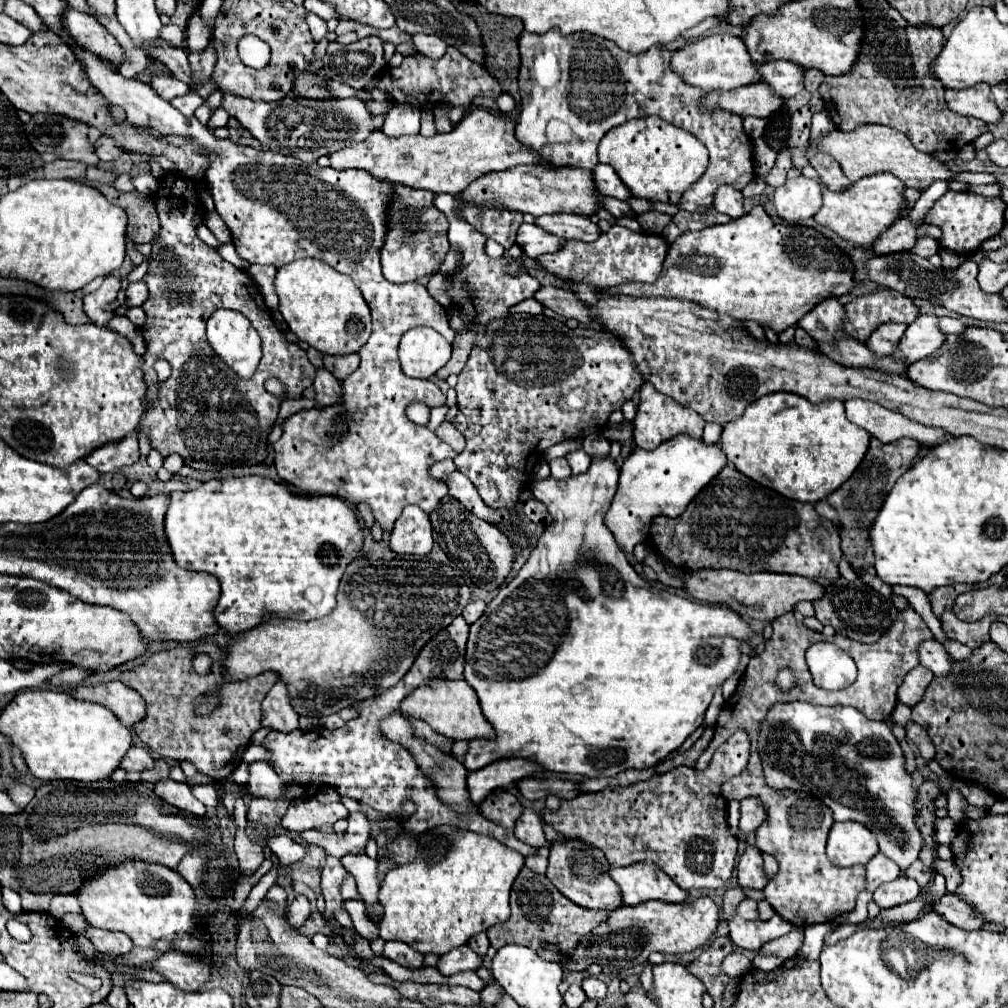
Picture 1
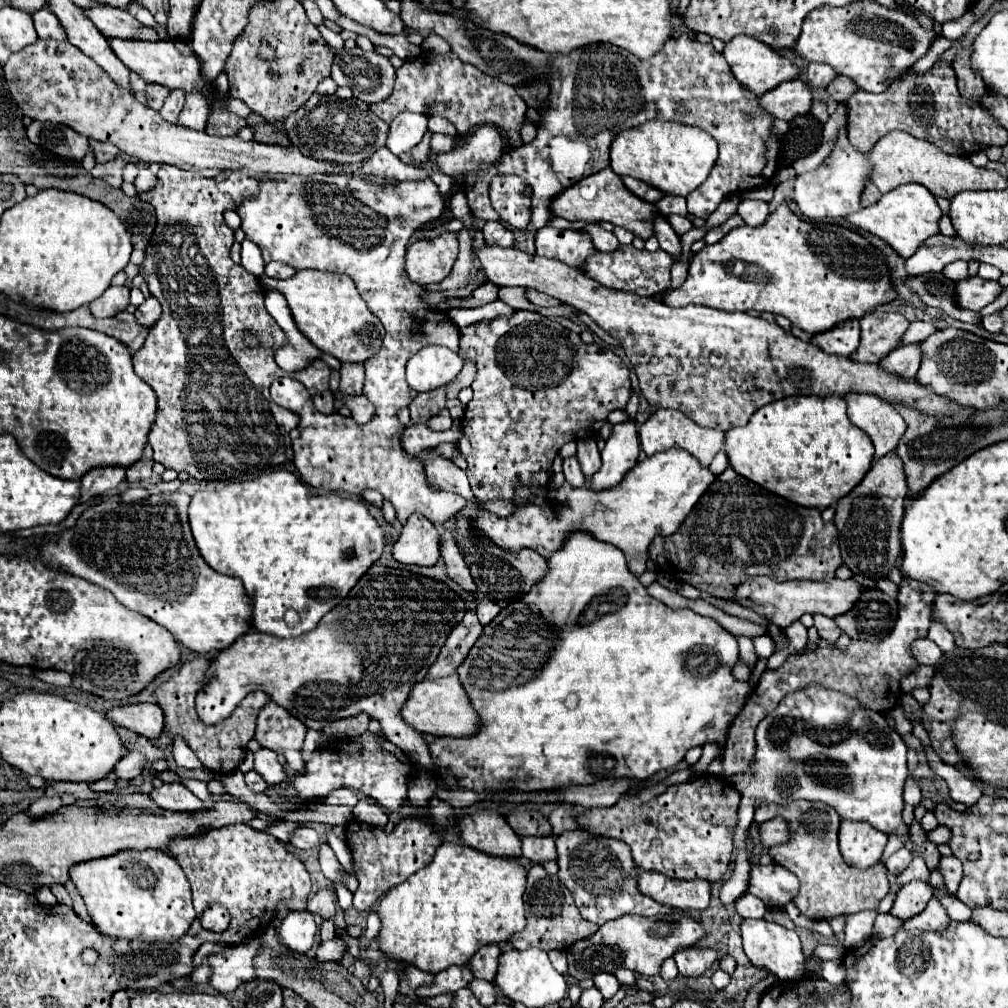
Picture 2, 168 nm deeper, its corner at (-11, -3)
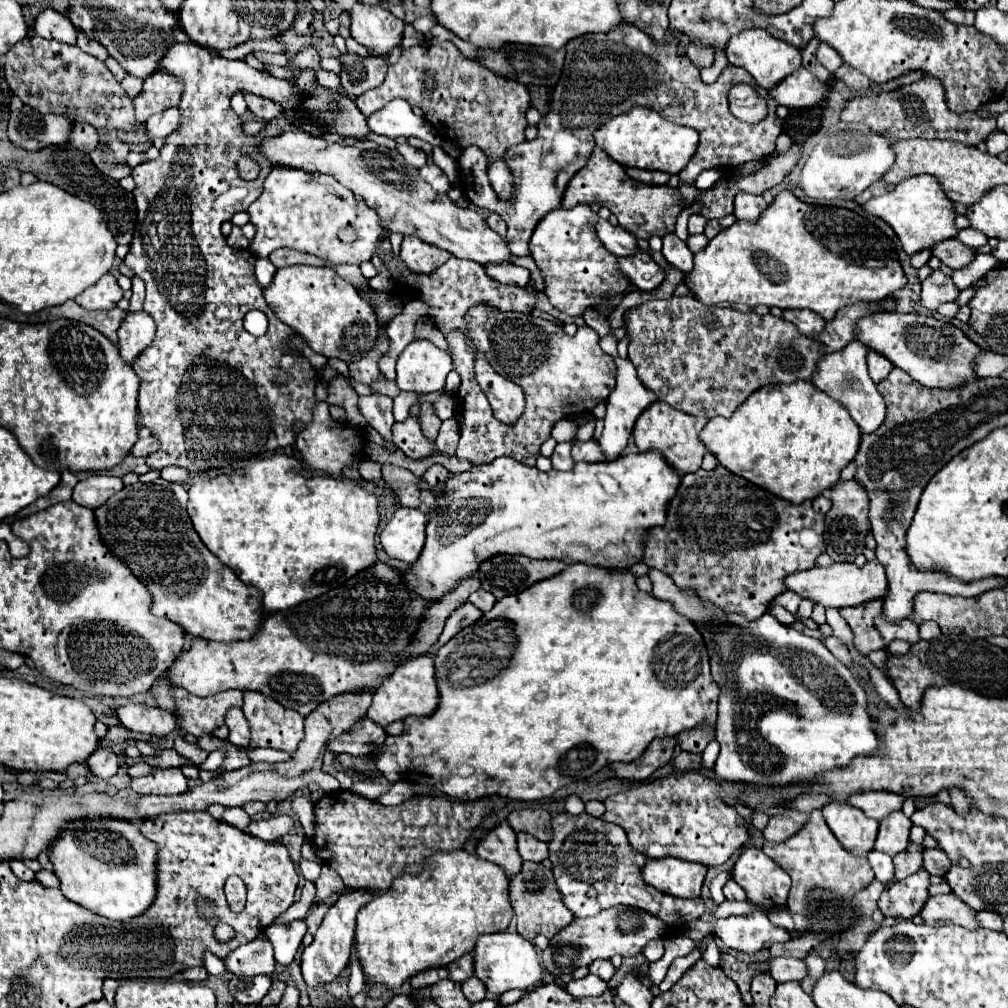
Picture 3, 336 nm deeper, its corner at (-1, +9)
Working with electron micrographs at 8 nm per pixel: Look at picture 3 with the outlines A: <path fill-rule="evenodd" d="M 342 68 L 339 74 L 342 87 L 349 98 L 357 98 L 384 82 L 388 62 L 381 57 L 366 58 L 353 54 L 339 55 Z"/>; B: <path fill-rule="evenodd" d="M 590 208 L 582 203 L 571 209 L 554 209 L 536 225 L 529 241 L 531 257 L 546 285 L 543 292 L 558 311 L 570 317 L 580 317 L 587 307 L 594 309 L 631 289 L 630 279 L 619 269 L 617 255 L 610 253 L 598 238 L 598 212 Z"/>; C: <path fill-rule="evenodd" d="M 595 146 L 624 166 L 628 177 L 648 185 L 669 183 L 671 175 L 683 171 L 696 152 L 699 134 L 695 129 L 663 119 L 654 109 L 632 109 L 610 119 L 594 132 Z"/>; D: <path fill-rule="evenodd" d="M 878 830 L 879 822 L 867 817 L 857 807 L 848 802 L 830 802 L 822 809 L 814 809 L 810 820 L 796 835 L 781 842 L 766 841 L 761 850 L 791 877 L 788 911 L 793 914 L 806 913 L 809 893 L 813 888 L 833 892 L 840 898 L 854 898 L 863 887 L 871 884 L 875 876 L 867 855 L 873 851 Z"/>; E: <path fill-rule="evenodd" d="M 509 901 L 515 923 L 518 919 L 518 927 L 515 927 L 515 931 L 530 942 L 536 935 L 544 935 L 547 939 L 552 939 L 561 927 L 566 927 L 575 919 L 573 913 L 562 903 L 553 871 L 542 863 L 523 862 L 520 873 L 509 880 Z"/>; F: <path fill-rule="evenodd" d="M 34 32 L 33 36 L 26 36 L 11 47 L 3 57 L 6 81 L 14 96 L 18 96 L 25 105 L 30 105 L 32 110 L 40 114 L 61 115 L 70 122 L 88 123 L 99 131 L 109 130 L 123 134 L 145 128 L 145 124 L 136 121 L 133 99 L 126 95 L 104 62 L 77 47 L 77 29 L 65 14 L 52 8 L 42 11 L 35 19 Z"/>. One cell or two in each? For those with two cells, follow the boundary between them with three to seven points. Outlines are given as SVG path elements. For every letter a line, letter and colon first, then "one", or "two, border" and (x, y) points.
A: one
B: one
C: two, border (625, 168), (637, 167), (663, 170), (670, 176)
D: two, border (821, 809), (823, 819), (839, 842), (849, 852), (866, 856)
E: one
F: two, border (35, 34), (56, 40), (76, 46)

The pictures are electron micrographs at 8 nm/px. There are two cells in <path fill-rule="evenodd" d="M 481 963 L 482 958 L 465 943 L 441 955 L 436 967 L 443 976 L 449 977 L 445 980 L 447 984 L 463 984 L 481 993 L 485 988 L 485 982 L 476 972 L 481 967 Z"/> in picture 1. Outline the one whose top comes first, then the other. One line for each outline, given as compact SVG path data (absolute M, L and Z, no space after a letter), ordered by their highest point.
M466 943L439 957L436 967L443 976L454 976L464 971L477 971L482 958L475 954Z
M464 971L454 976L449 976L445 982L447 984L463 984L463 986L476 990L479 993L485 988L485 982L481 980L476 971Z

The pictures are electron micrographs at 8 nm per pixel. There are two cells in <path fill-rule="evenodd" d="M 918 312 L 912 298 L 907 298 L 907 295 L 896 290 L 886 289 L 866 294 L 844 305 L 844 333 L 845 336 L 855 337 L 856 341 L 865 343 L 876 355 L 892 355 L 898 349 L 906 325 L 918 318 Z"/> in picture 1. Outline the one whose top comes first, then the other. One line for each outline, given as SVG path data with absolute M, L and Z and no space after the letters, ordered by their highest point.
M896 290L866 294L844 305L844 333L864 343L879 325L887 322L910 325L918 318L918 312L912 298Z
M887 322L879 325L874 333L867 337L865 346L876 355L892 355L898 349L899 340L906 330L904 323Z

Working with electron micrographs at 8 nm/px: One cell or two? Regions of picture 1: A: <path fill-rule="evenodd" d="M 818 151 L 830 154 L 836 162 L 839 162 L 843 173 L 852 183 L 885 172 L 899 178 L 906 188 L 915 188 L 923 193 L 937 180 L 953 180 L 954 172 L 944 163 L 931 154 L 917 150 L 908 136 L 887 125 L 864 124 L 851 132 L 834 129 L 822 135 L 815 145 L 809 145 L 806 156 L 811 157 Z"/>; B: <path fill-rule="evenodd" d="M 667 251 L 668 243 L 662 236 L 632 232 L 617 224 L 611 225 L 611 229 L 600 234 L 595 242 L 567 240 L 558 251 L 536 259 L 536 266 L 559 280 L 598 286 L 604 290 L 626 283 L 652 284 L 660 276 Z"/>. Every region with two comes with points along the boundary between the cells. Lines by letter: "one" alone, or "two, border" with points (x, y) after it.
A: one
B: one

